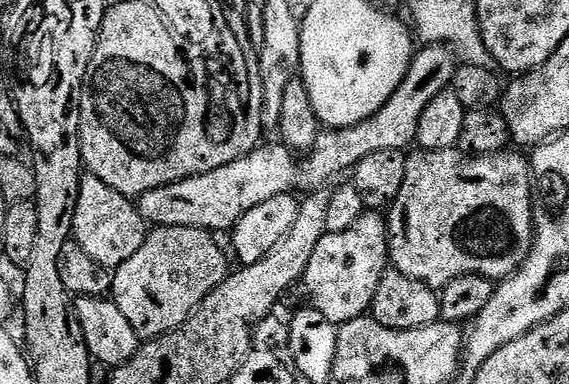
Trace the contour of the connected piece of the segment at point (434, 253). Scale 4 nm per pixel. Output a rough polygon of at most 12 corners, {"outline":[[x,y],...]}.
{"outline":[[411,152],[397,272],[435,291],[526,261],[531,162]]}

